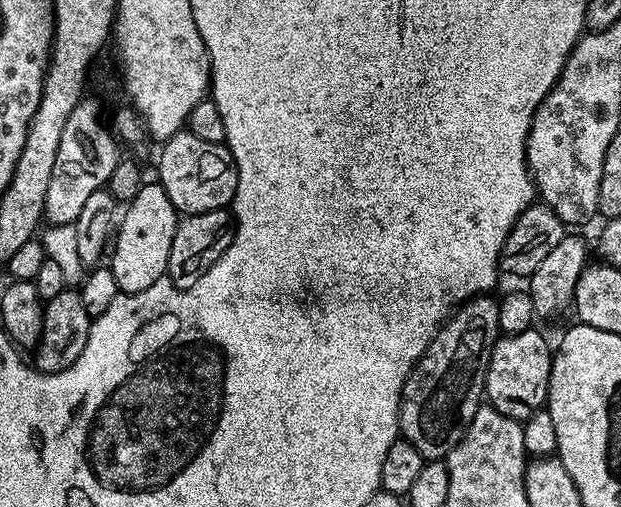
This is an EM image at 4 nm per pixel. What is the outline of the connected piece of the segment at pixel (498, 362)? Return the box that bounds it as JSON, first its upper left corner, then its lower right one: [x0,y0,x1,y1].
[485,328,554,423]

